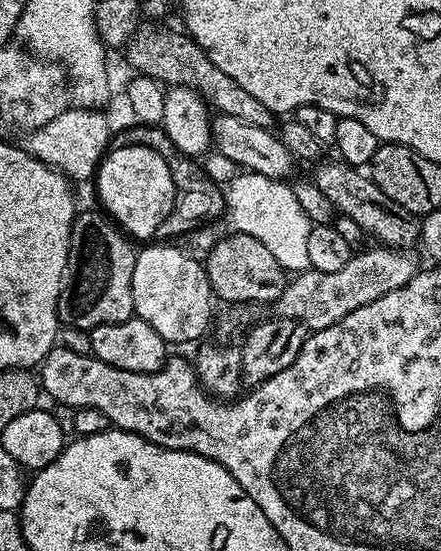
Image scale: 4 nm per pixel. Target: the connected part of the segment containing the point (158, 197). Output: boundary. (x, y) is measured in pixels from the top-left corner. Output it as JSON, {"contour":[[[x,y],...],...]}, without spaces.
{"contour":[[[114,146],[103,157],[102,165],[98,167],[97,182],[98,198],[103,206],[101,209],[131,239],[153,239],[160,224],[164,224],[168,212],[174,210],[172,172],[168,172],[168,164],[159,154],[152,152],[152,148]]]}

